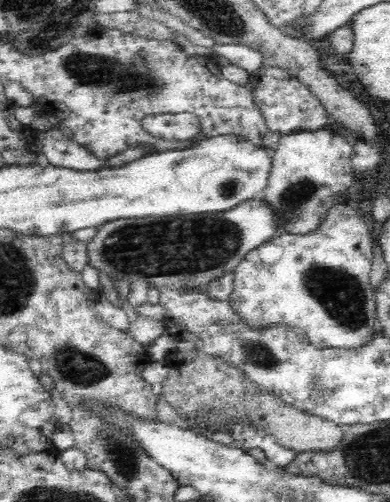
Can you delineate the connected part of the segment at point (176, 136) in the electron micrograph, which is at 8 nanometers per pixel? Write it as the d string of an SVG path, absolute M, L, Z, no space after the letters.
M190 112L145 115L139 120L142 130L153 138L169 139L170 141L186 141L201 132L201 121Z

